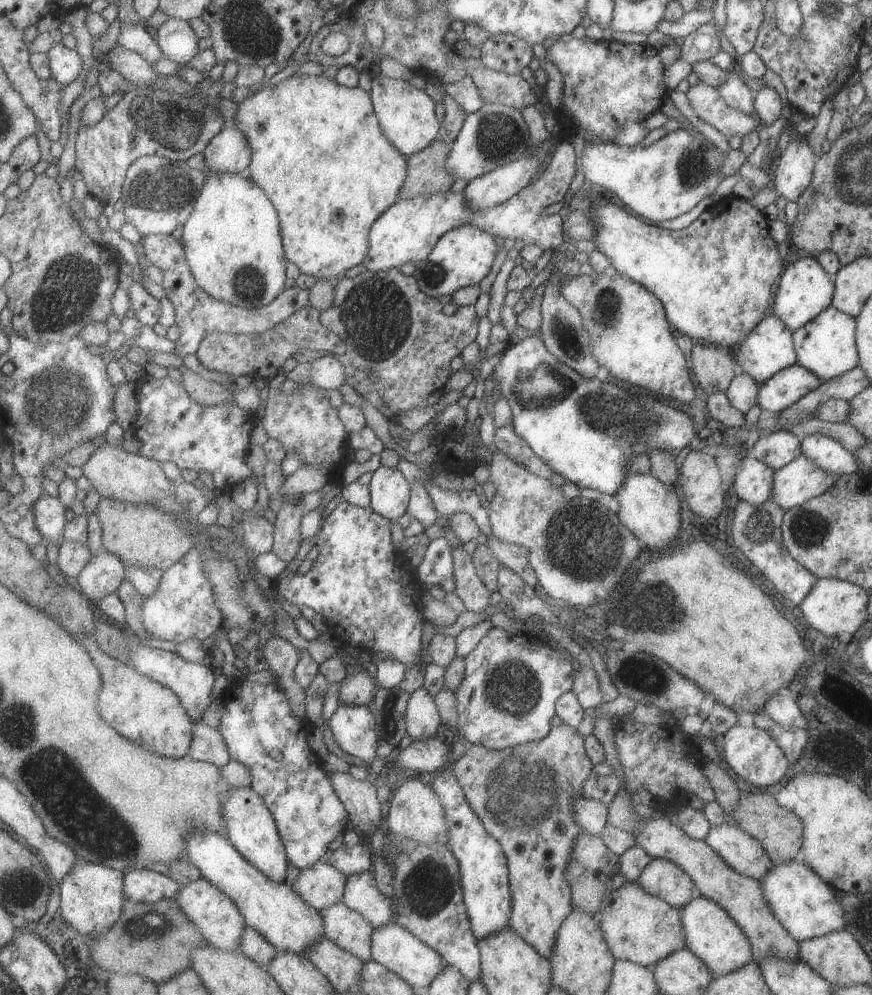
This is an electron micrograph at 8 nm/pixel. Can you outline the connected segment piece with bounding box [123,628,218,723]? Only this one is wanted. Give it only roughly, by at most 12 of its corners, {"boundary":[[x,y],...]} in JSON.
{"boundary":[[126,634],[132,664],[174,690],[196,723],[218,702],[213,666]]}

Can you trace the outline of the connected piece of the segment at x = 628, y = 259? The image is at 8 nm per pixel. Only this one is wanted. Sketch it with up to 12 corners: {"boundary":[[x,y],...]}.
{"boundary":[[598,192],[595,250],[693,342],[737,348],[785,263],[727,197],[676,231]]}

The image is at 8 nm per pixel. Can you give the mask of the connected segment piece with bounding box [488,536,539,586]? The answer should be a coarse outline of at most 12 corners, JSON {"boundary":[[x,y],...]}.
{"boundary":[[488,544],[503,565],[518,572],[531,586],[539,584],[526,546]]}

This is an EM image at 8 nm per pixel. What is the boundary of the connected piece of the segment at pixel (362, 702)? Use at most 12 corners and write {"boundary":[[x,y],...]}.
{"boundary":[[361,666],[341,683],[343,705],[369,706],[379,686]]}

